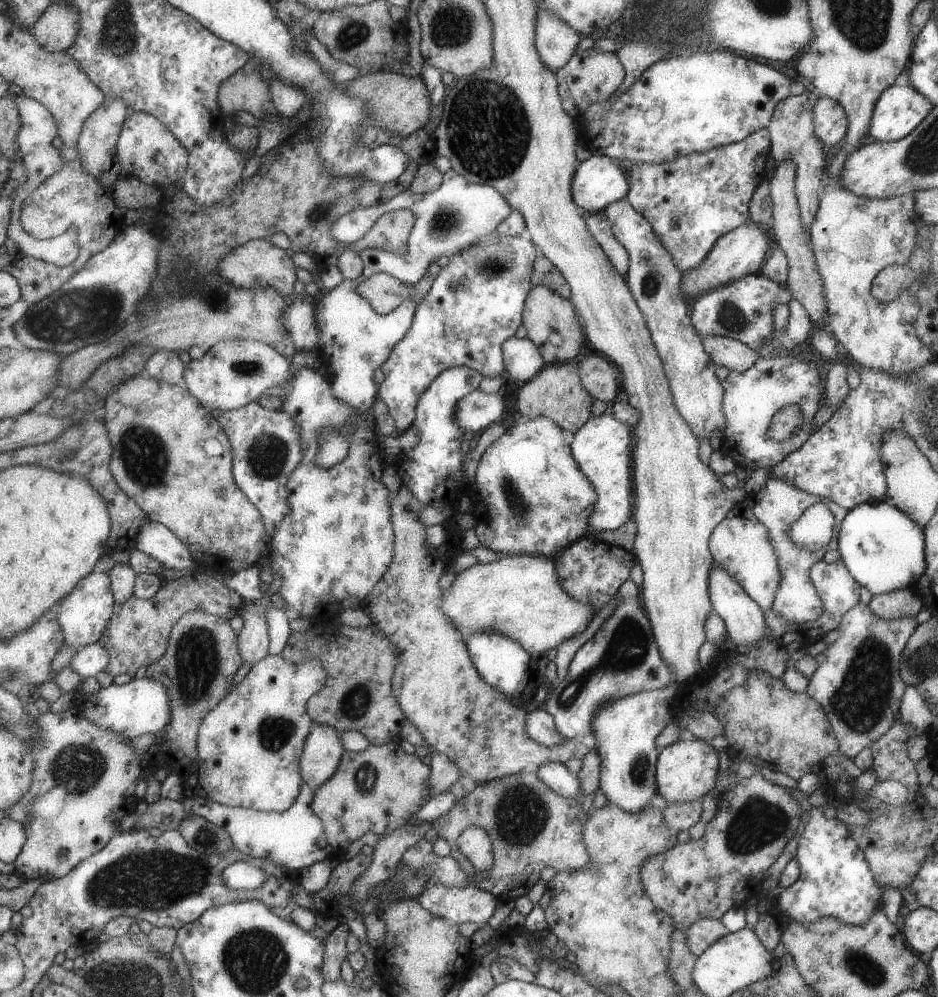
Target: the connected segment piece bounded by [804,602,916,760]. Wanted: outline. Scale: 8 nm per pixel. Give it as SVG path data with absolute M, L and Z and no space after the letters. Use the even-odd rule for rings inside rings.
M858 602L841 617L837 629L841 633L839 638L833 644L826 646L827 658L808 679L804 692L816 699L825 710L833 734L839 740L839 748L836 752L852 760L863 746L872 744L875 738L887 732L894 723L895 714L900 710L899 700L903 700L903 688L906 687L899 678L899 654L903 654L901 650L904 650L908 638L916 628L913 617L885 620L875 616L868 606Z

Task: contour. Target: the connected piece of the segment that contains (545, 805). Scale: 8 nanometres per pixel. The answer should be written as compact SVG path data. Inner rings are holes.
M533 768L517 771L501 778L477 784L473 792L467 793L460 802L453 805L447 813L442 814L432 822L438 834L449 843L449 856L466 872L472 875L470 882L479 890L490 892L497 901L507 902L515 900L518 896L526 895L529 889L539 880L539 871L547 866L554 868L555 872L564 870L582 869L591 861L593 852L588 850L582 840L583 826L587 815L581 814L578 800L563 798L556 791L552 791L535 774ZM468 826L480 826L489 835L492 846L492 865L484 873L474 873L465 857L457 850L457 836Z

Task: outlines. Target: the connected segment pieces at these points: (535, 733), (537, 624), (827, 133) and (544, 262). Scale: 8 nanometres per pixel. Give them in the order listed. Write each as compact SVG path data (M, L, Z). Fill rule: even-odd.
M542 706L526 713L524 716L524 729L525 734L541 746L552 747L565 740L557 732L552 715L545 711Z
M506 554L496 561L477 562L452 576L449 587L441 592L440 609L452 620L463 639L483 630L501 633L517 641L535 660L546 650L582 632L595 614L587 603L578 603L563 590L554 558L537 554Z
M821 97L812 110L815 135L826 148L837 144L846 133L847 117L843 107L833 99Z
M535 245L536 257L532 264L530 281L532 286L543 285L556 292L560 297L569 298L570 288L557 267L542 255L540 248Z

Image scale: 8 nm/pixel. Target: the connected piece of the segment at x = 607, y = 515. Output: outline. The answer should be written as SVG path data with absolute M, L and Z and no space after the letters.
M603 412L589 418L572 437L572 457L596 491L596 505L593 505L588 524L596 531L613 530L632 516L629 490L629 427L619 422L613 414Z

